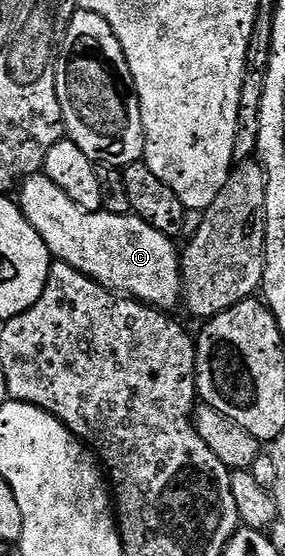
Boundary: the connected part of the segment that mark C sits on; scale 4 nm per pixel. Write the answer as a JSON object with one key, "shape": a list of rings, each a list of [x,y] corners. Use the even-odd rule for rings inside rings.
{"shape":[[[40,172],[22,179],[18,187],[17,201],[23,209],[23,214],[37,228],[41,240],[49,248],[52,259],[69,264],[77,268],[83,274],[87,274],[95,282],[99,282],[106,290],[118,292],[120,295],[133,298],[137,302],[155,307],[164,312],[174,311],[174,306],[180,305],[183,296],[183,268],[181,265],[181,250],[174,246],[172,235],[157,232],[145,220],[141,220],[134,213],[109,214],[106,212],[92,212],[82,210],[53,180],[49,180],[46,174]]]}

